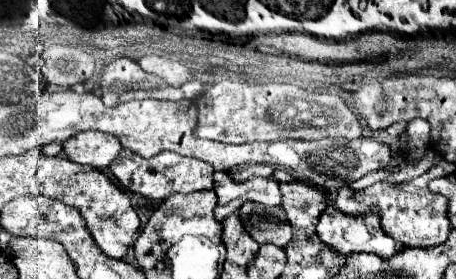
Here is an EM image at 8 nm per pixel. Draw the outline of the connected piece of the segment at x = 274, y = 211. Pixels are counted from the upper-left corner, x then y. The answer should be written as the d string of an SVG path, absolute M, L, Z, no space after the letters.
M253 206L251 214L249 210L243 214L243 226L251 232L251 236L259 242L271 242L275 246L285 246L291 238L291 228L287 218L279 214L279 208L265 208L265 206Z

